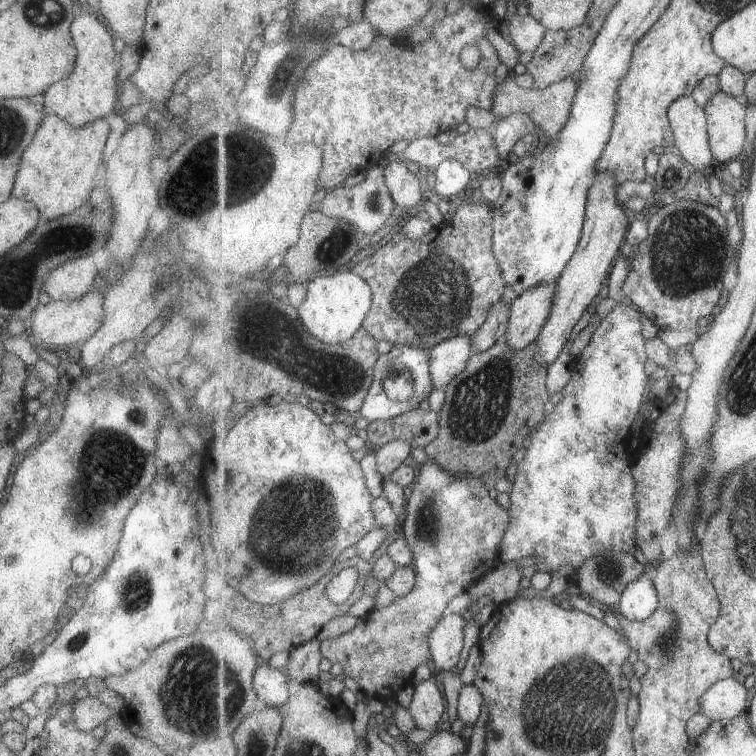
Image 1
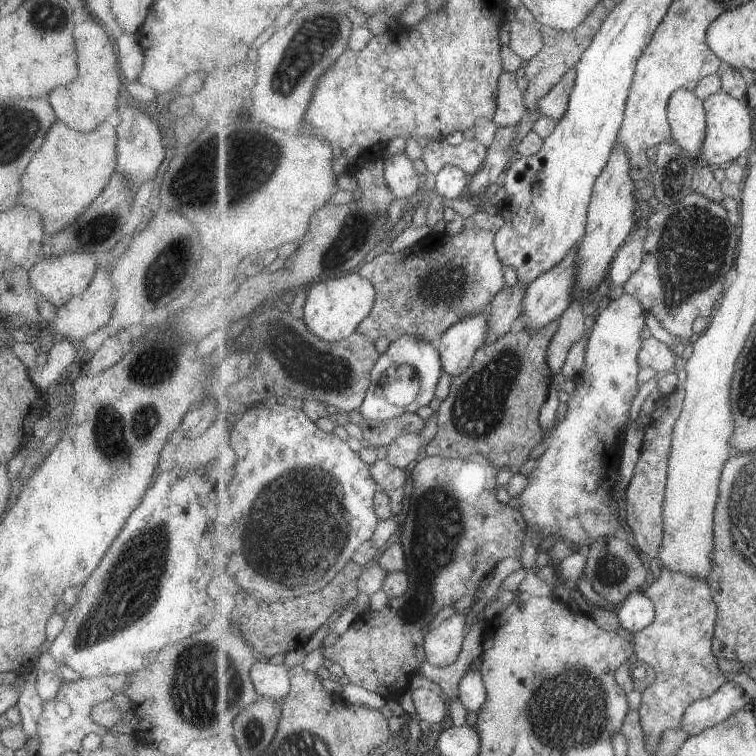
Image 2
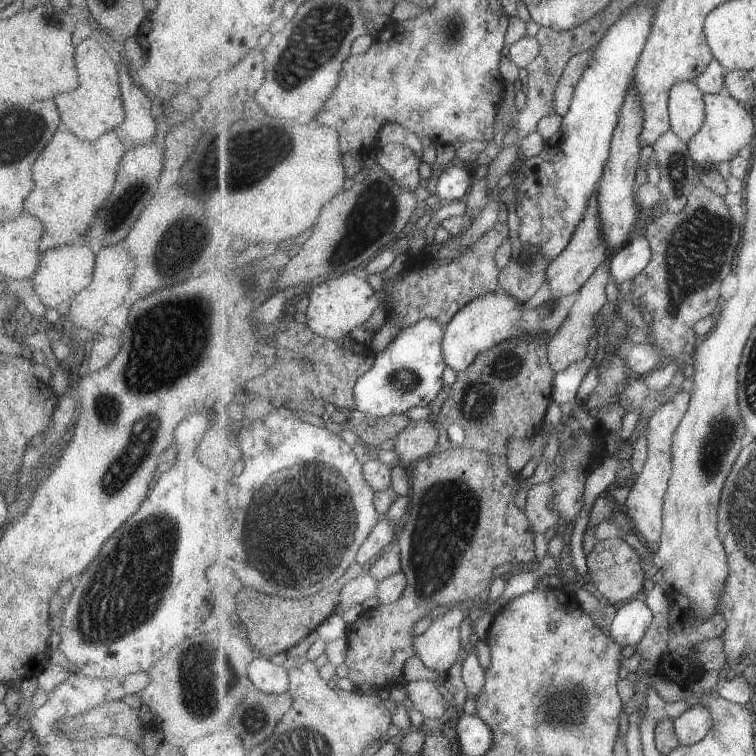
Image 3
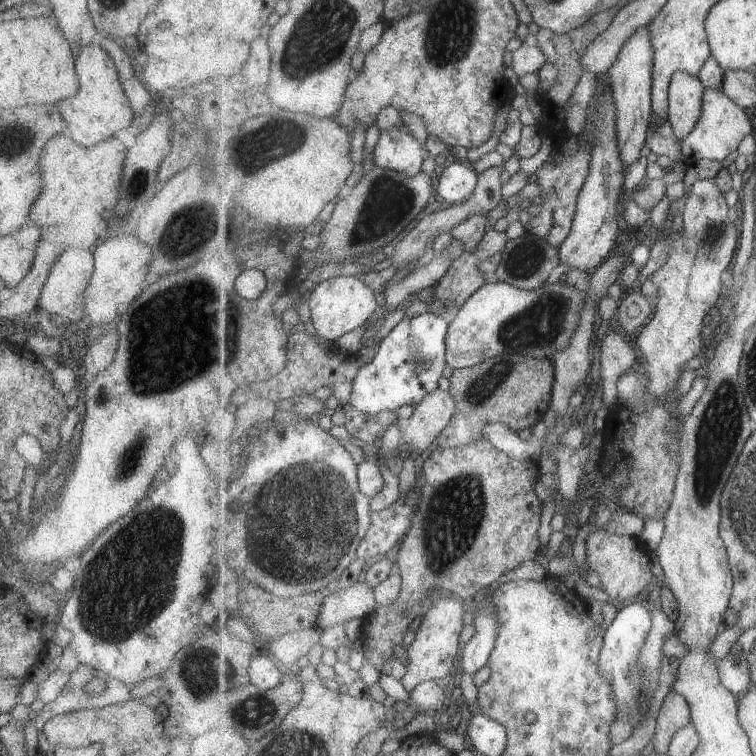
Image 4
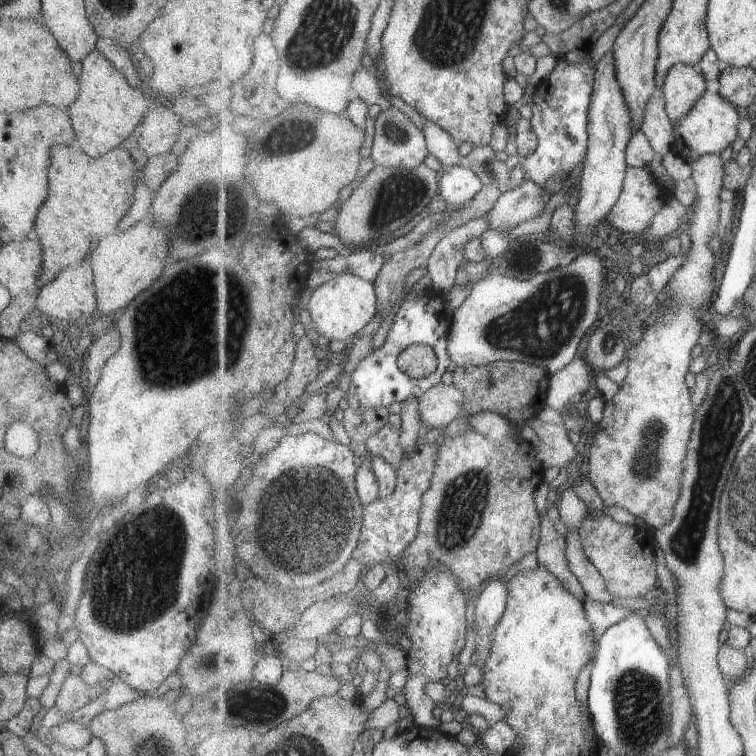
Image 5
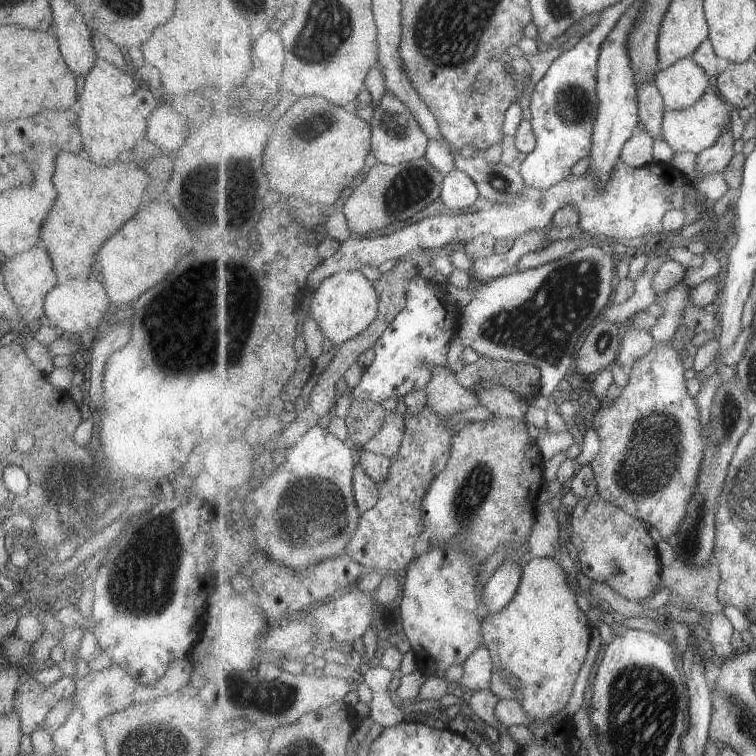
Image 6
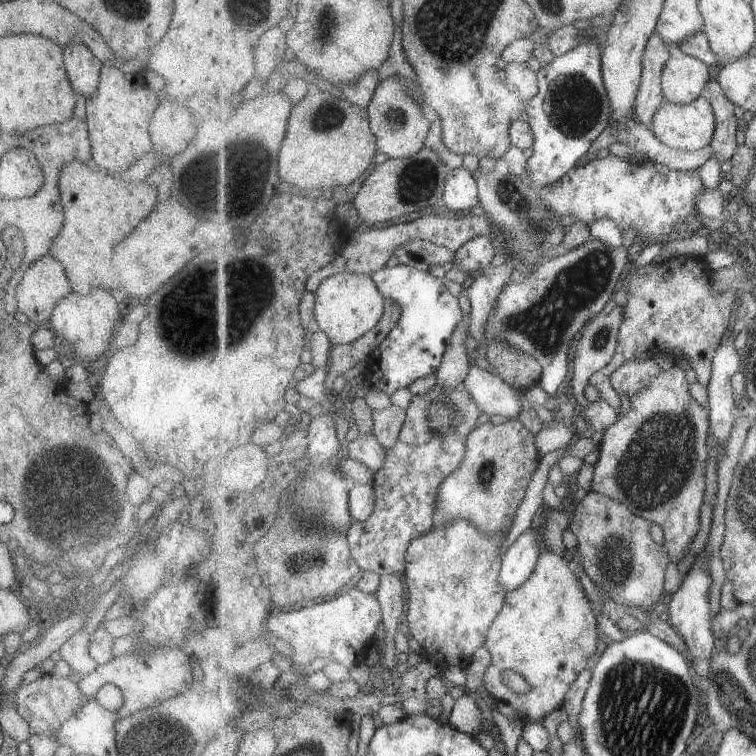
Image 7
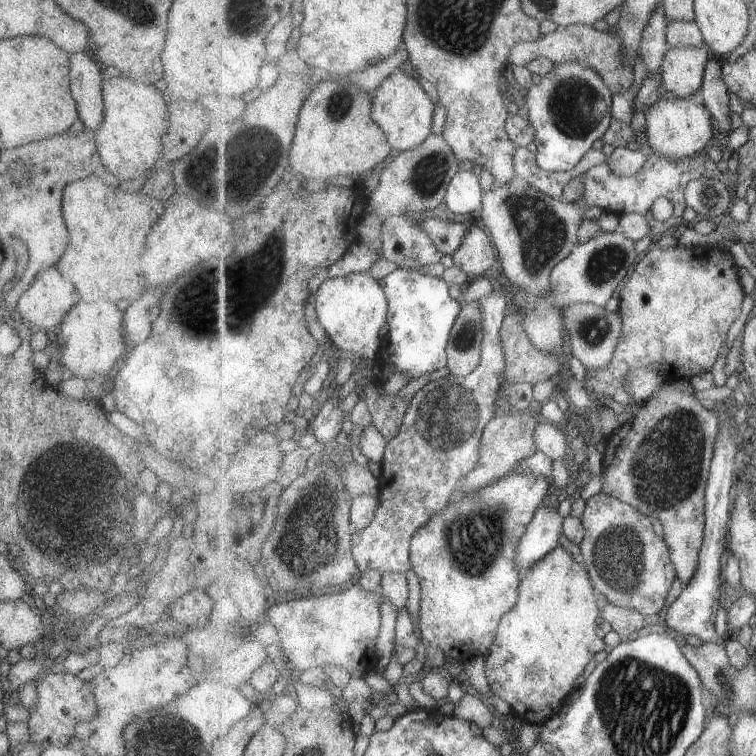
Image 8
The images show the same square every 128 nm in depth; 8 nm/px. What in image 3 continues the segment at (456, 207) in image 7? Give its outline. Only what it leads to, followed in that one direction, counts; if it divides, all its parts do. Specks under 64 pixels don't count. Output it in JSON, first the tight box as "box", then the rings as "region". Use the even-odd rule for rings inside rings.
{"box":[435,165,473,202],"region":[[[465,165],[446,167],[440,173],[435,193],[443,202],[464,200],[473,185],[473,176],[465,170]]]}

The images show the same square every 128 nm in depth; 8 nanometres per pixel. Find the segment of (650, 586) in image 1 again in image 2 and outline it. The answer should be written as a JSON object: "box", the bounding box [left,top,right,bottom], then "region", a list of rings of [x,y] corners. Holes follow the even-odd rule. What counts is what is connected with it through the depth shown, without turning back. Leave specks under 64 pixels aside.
{"box":[617,592,656,633],"region":[[[635,592],[619,606],[617,616],[625,632],[638,633],[655,622],[656,604],[645,592]]]}

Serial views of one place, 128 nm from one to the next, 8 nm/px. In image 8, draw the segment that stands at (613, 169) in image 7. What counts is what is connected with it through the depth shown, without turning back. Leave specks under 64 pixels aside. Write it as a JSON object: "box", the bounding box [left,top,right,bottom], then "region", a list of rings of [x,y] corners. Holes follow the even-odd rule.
{"box":[579,154,739,236],"region":[[[653,154],[653,156],[649,156],[649,162],[633,176],[619,176],[615,170],[611,169],[609,162],[604,161],[583,174],[585,198],[579,200],[579,206],[587,204],[587,206],[595,207],[596,212],[613,212],[619,217],[630,213],[643,214],[649,220],[652,232],[663,236],[685,223],[683,221],[683,212],[687,208],[685,186],[699,178],[719,180],[733,190],[739,180],[739,172],[736,172],[736,169],[733,172],[729,172],[729,170],[721,172],[709,156],[701,156],[701,154],[697,158],[687,157],[683,162],[669,162],[669,160],[663,160]],[[663,197],[673,204],[673,214],[668,220],[658,222],[653,216],[653,204]]]}

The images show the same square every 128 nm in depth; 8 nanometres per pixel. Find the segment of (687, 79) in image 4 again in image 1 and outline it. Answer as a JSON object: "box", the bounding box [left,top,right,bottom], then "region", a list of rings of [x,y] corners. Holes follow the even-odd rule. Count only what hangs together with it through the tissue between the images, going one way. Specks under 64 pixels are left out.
{"box":[668,95,713,172],"region":[[[693,95],[679,97],[669,107],[668,117],[672,122],[676,144],[674,150],[679,152],[689,164],[692,164],[697,170],[710,172],[711,162],[713,162],[713,151],[710,143],[710,134],[708,131],[708,114]]]}

